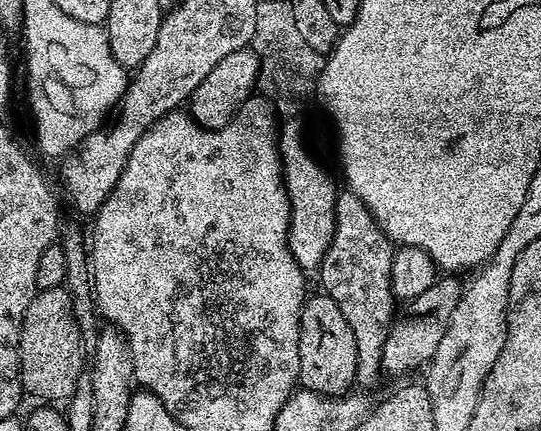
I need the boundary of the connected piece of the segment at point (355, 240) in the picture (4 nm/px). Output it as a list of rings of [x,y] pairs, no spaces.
[[[350,191],[336,192],[333,243],[329,251],[325,251],[317,276],[323,284],[322,292],[331,297],[337,307],[341,307],[345,323],[353,327],[353,339],[357,339],[355,380],[360,386],[375,385],[381,378],[383,341],[396,316],[397,298],[391,292],[391,260],[394,254],[391,238],[383,234],[383,229],[373,219],[369,207],[361,203],[359,196]]]

